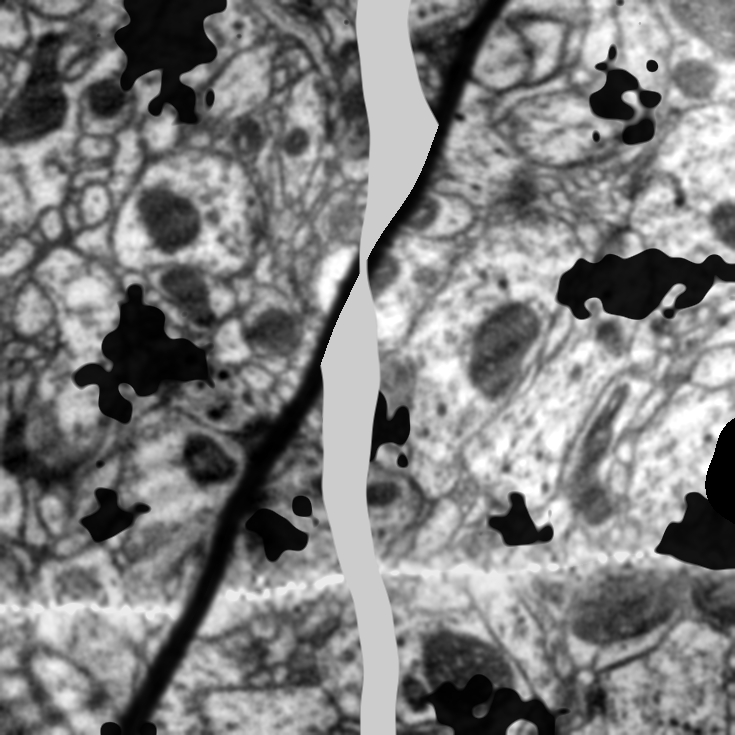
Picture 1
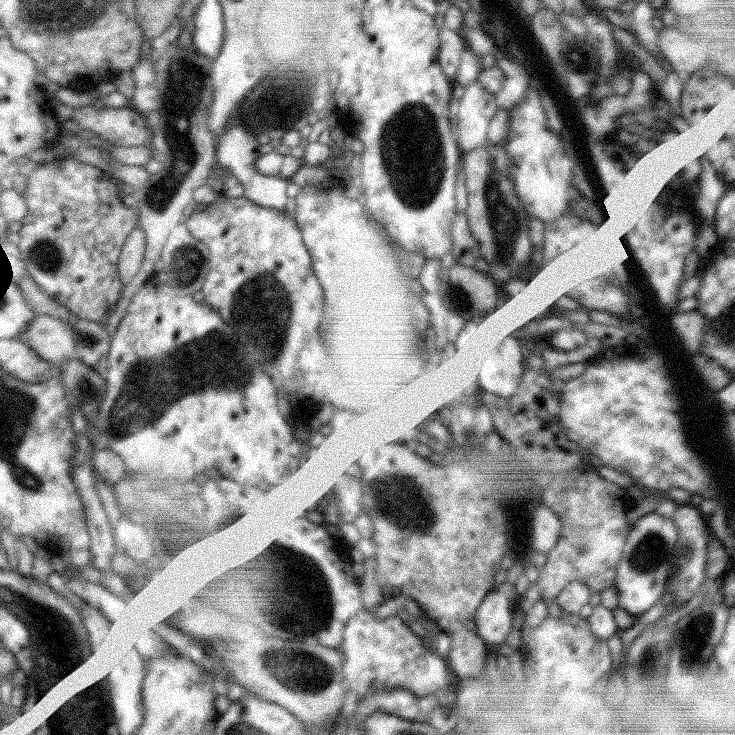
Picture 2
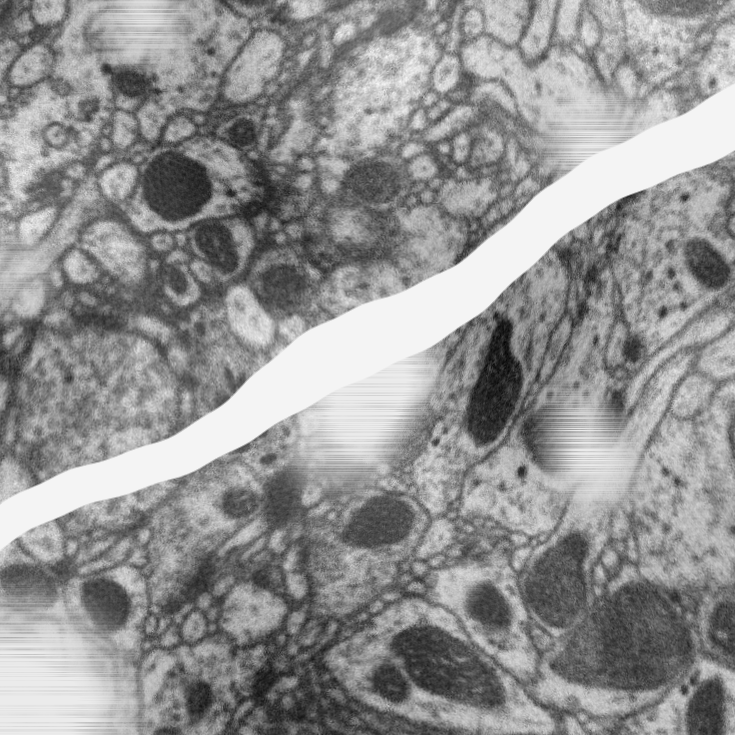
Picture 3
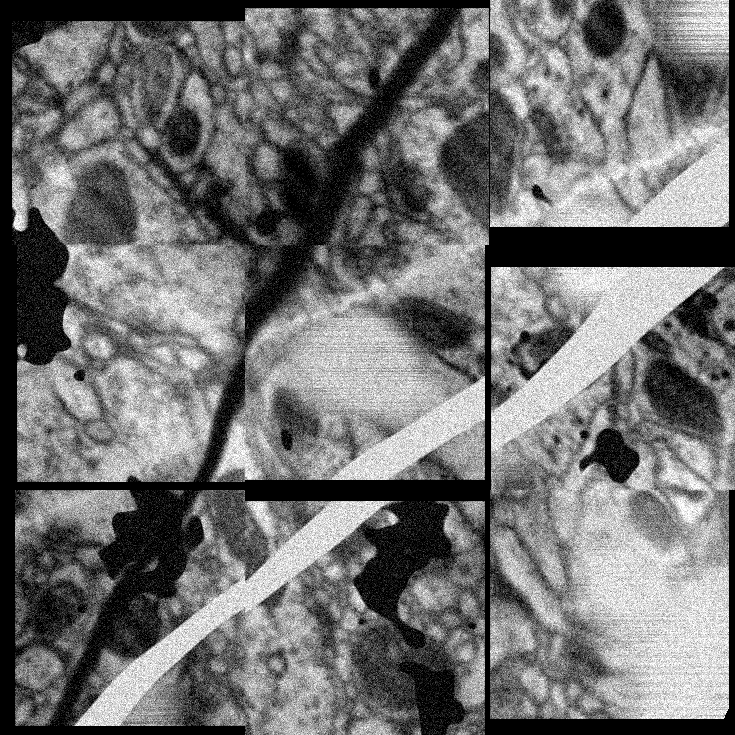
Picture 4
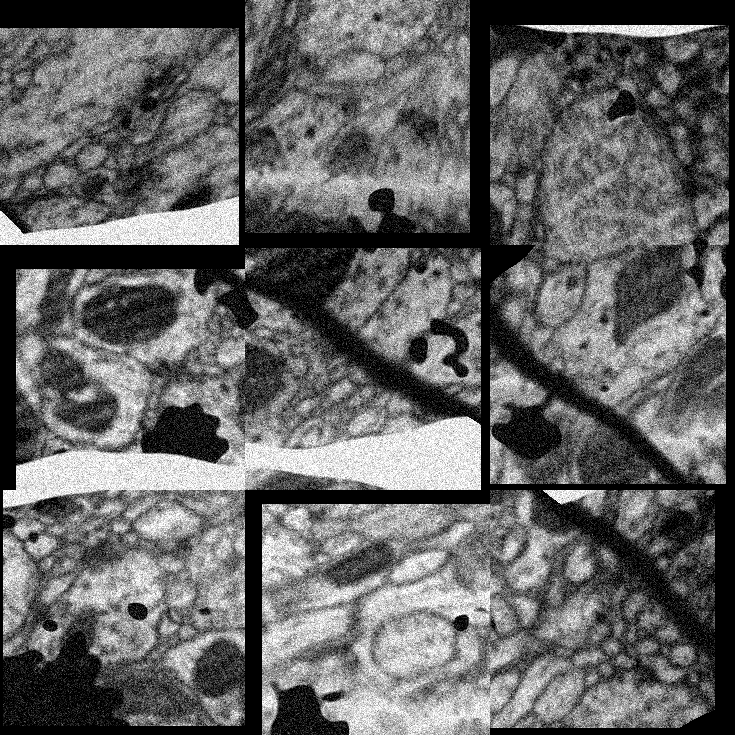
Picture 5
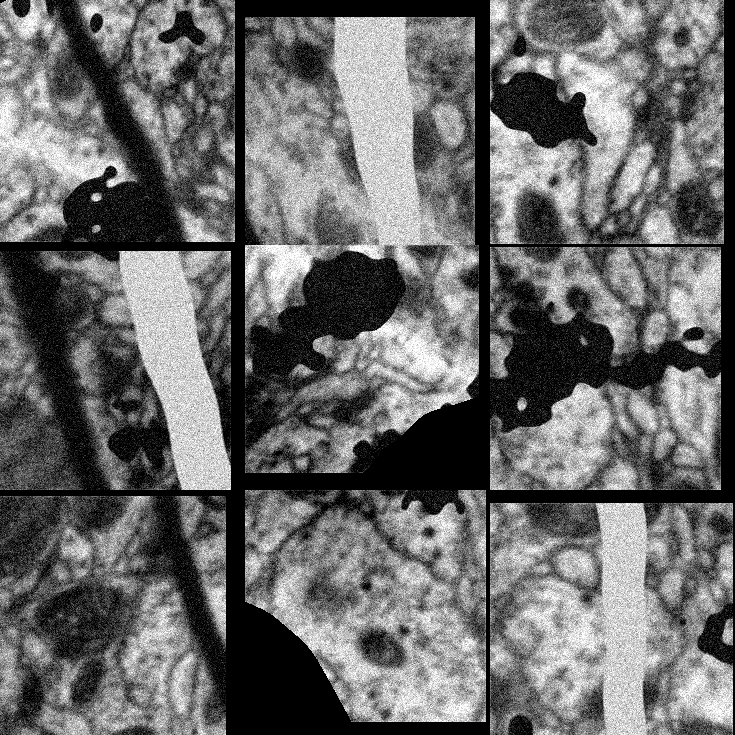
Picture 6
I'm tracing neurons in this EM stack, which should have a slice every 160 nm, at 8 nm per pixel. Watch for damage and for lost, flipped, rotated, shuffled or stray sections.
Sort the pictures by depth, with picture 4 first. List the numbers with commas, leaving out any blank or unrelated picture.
4, 2, 5, 3, 1, 6

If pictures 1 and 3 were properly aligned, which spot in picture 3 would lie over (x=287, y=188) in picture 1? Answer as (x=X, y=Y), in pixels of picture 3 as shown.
(x=295, y=166)

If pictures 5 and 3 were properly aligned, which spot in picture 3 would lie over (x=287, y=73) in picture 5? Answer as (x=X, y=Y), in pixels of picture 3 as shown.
(x=624, y=369)

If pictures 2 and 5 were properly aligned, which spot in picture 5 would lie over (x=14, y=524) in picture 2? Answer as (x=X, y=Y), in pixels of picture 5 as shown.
(x=572, y=347)

